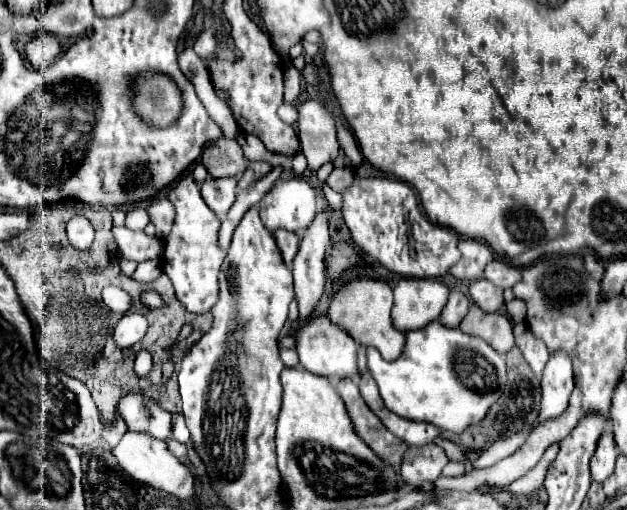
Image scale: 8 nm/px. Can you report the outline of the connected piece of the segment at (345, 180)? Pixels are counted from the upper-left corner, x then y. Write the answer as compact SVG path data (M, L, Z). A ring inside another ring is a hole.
M335 168L327 180L327 184L335 190L335 192L345 192L355 180L355 172L351 168Z

